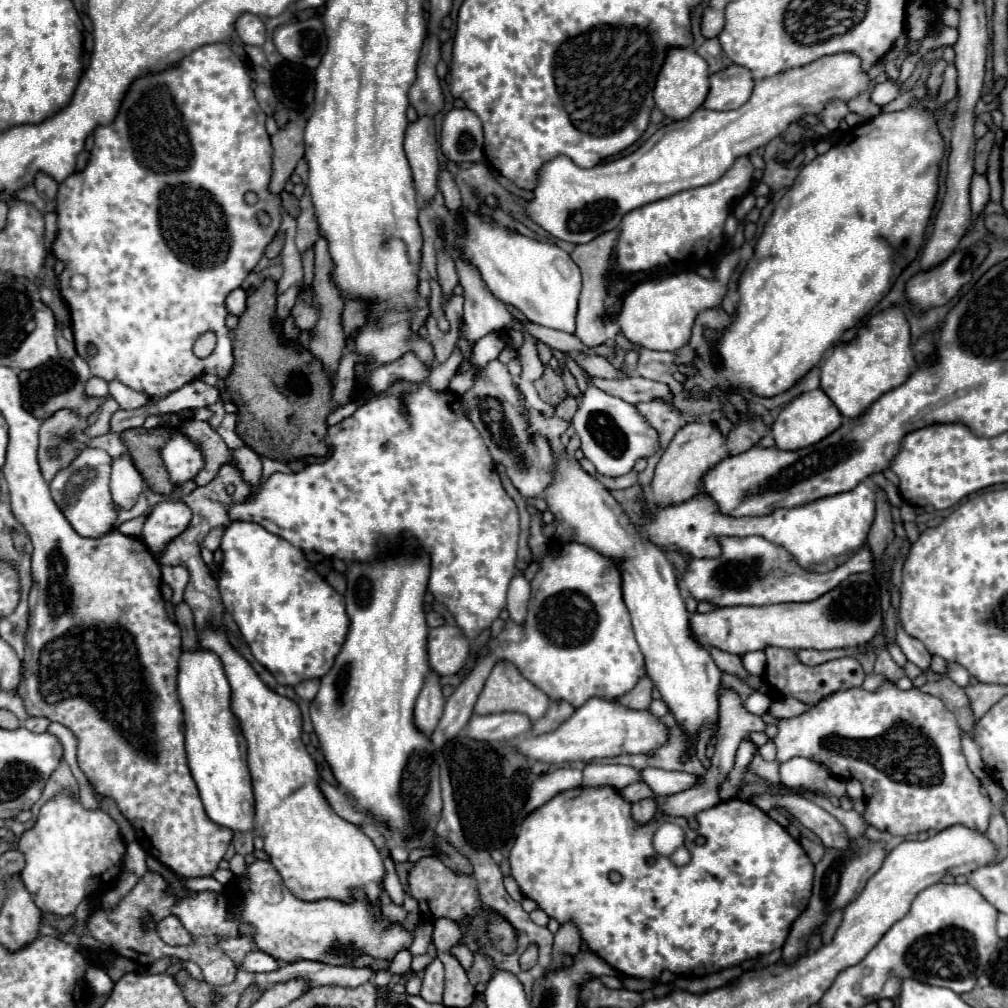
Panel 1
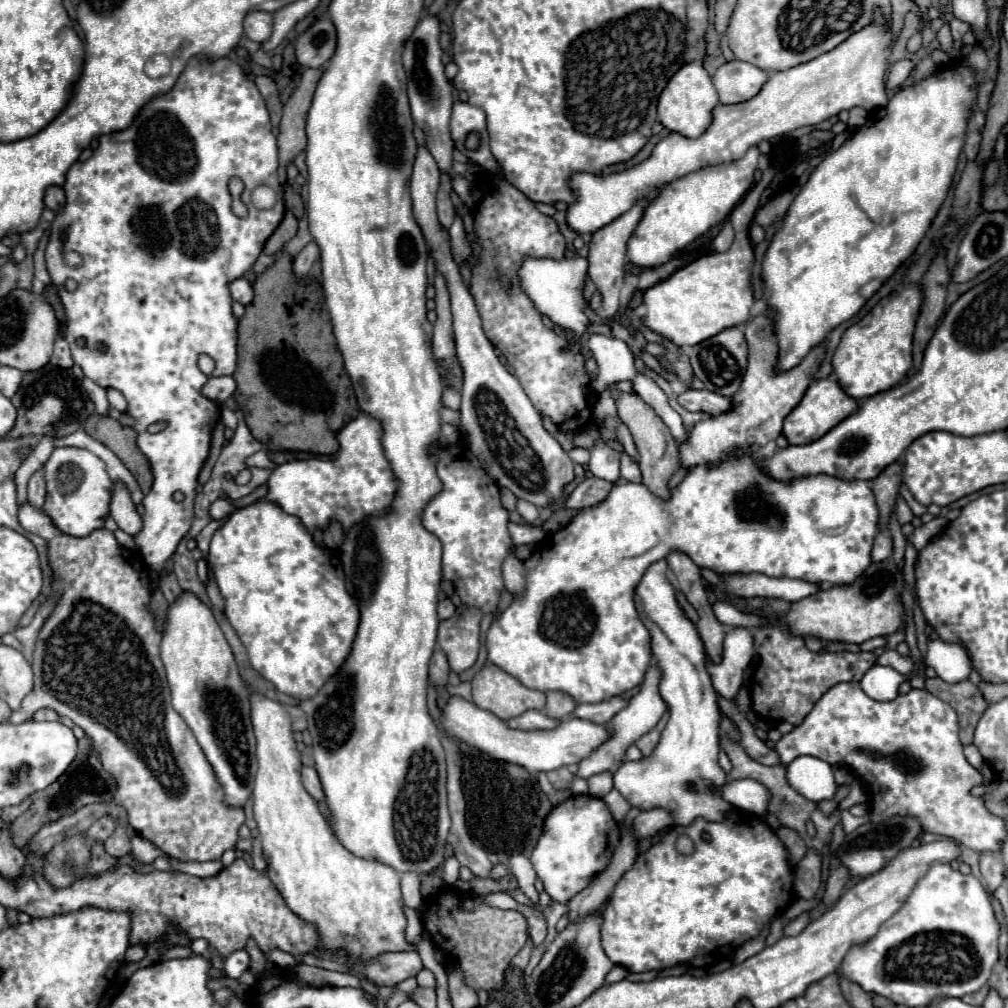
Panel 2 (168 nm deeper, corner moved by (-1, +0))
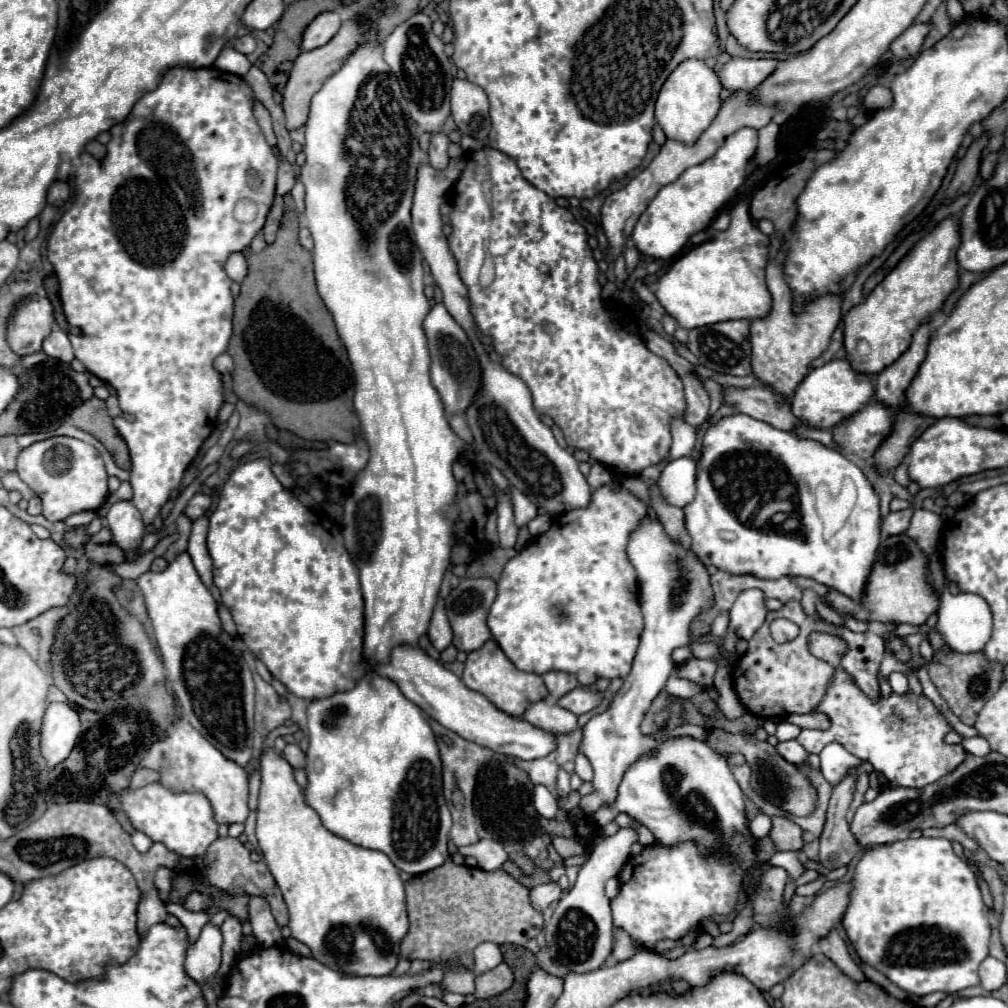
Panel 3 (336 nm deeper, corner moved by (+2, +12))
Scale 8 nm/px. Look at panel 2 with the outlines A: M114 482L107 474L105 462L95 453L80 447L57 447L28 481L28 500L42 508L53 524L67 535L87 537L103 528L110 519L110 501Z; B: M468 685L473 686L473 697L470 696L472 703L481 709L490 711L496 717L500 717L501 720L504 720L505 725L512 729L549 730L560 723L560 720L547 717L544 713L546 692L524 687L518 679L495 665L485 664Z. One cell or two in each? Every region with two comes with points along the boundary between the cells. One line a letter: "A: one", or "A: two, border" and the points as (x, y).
A: two, border (44, 466), (46, 493), (42, 507)
B: two, border (543, 710), (530, 708), (504, 720)

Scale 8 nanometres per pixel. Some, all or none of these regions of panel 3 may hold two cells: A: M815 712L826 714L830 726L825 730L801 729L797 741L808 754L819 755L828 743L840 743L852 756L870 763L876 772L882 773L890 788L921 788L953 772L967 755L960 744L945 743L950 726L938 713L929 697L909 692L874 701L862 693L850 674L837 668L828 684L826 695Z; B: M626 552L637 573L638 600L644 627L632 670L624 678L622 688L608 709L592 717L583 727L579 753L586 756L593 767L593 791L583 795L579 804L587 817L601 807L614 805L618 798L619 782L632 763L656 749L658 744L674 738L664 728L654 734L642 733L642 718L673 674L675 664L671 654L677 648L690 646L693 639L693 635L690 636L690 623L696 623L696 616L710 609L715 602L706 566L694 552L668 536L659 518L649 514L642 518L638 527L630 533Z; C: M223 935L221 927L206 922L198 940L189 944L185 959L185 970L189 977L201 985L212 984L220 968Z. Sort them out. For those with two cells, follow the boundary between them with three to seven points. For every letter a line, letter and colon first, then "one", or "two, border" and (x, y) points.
A: one
B: one
C: one

